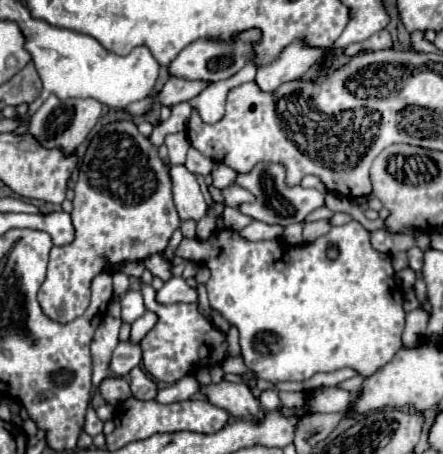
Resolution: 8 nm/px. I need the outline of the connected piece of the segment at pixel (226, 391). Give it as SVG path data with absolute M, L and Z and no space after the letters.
M221 382L221 384L211 384L207 388L201 388L201 390L211 404L227 410L235 418L255 416L261 408L261 402L253 396L249 386L245 384Z

